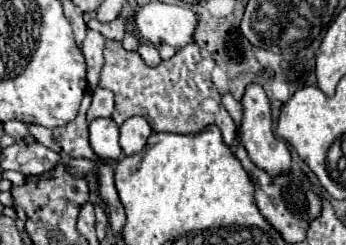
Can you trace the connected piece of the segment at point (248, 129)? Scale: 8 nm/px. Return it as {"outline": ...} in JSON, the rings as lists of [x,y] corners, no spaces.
{"outline":[[[256,83],[246,85],[246,91],[244,91],[240,103],[242,103],[242,123],[238,127],[238,143],[248,151],[248,157],[260,169],[268,171],[270,175],[288,173],[290,171],[290,151],[288,151],[286,141],[282,137],[274,135],[270,101],[268,101],[262,85],[256,85]]]}

